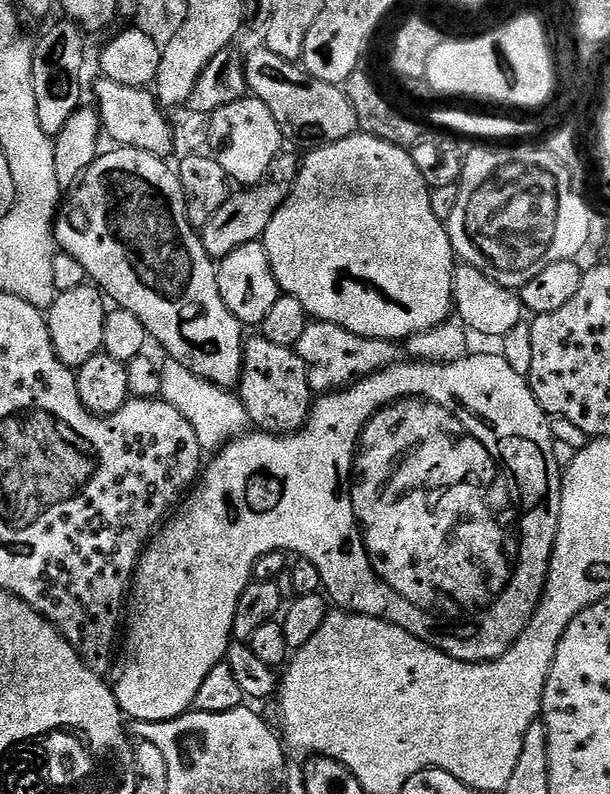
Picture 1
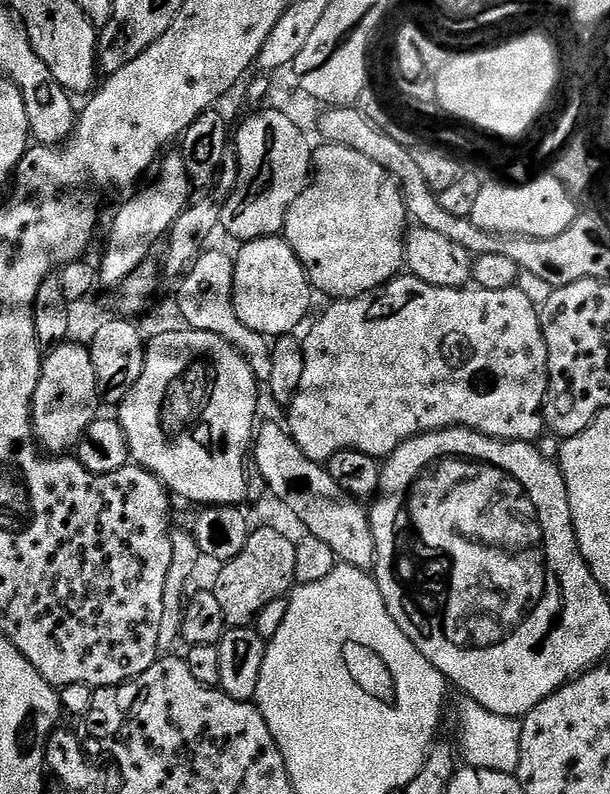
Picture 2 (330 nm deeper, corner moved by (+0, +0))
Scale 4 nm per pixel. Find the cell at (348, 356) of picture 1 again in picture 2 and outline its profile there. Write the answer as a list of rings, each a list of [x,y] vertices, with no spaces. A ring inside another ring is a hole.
[[[401,274],[372,292],[329,304],[332,305],[317,318],[308,337],[303,337],[302,382],[298,386],[298,394],[294,394],[291,404],[286,408],[286,427],[306,458],[327,462],[339,452],[361,452],[373,458],[387,458],[412,436],[419,436],[422,432],[437,432],[443,428],[472,428],[496,440],[539,441],[540,432],[545,431],[543,411],[544,399],[548,393],[548,351],[540,325],[540,309],[534,302],[530,302],[530,298],[526,298],[526,294],[522,294],[520,287],[506,290],[486,290],[475,286],[443,288],[422,282],[417,276]]]

